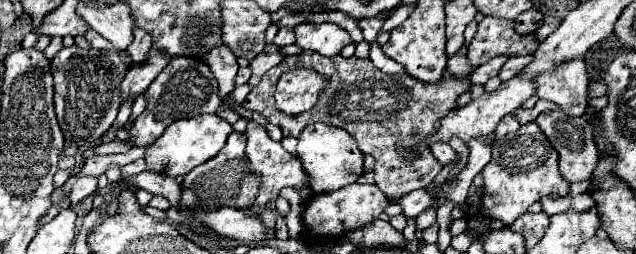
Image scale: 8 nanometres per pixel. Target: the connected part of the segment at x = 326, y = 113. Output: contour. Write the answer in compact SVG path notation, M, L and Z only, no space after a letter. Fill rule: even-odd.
M302 51L302 55L286 57L280 65L272 67L266 75L262 75L260 83L248 93L244 105L262 113L272 125L278 125L286 137L298 137L300 131L312 123L326 123L346 129L356 139L360 151L376 159L374 175L378 189L396 201L404 193L428 187L432 179L442 171L442 167L428 149L418 153L418 157L414 157L410 165L402 165L402 157L394 153L394 141L398 141L398 137L408 137L410 133L418 133L418 137L434 133L434 125L440 121L440 117L444 117L450 109L458 107L456 99L470 87L472 87L470 75L466 79L452 75L450 79L440 79L436 83L422 83L410 77L408 73L396 73L396 75L382 73L372 65L370 59L358 59L358 57L344 59L342 55L324 57L314 51ZM294 67L296 69L312 67L318 75L326 77L328 85L324 87L324 95L318 97L316 105L310 111L292 117L276 109L274 89L278 79Z

